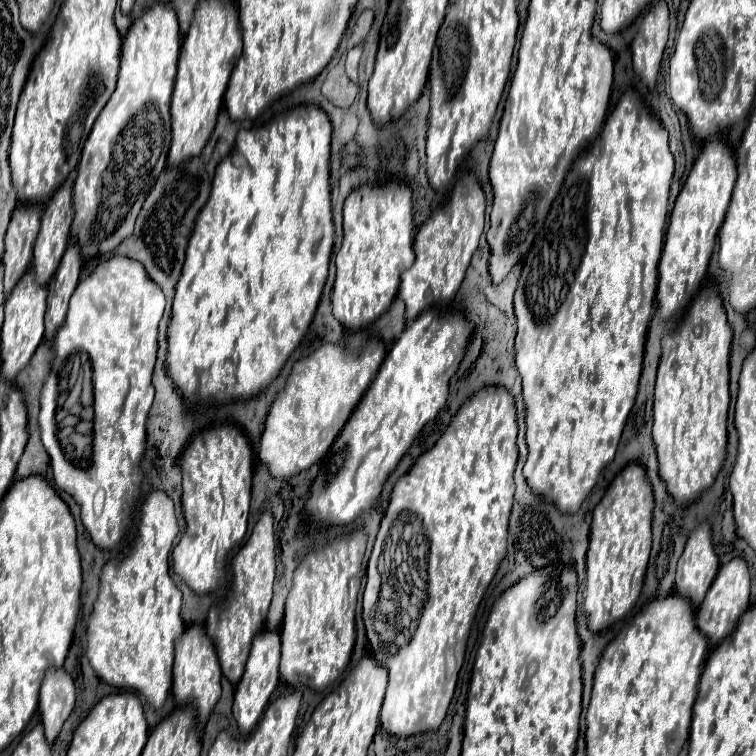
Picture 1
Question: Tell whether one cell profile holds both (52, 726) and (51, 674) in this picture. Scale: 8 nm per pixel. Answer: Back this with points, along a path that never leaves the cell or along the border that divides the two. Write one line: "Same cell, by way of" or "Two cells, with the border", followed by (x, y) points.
Same cell, by way of (47, 711)

